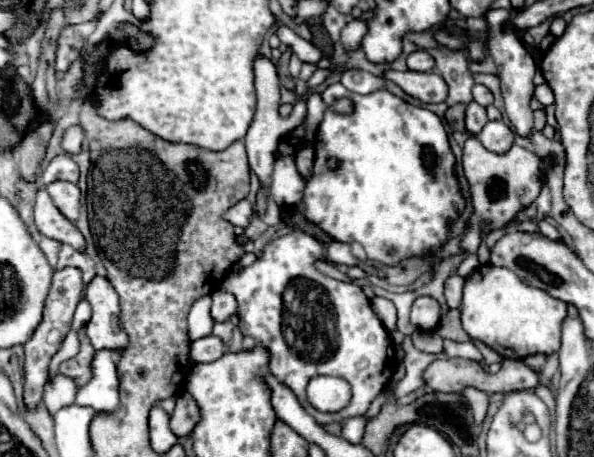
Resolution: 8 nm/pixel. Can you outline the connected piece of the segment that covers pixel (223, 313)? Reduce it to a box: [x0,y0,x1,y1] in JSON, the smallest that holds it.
[210,290,236,322]

